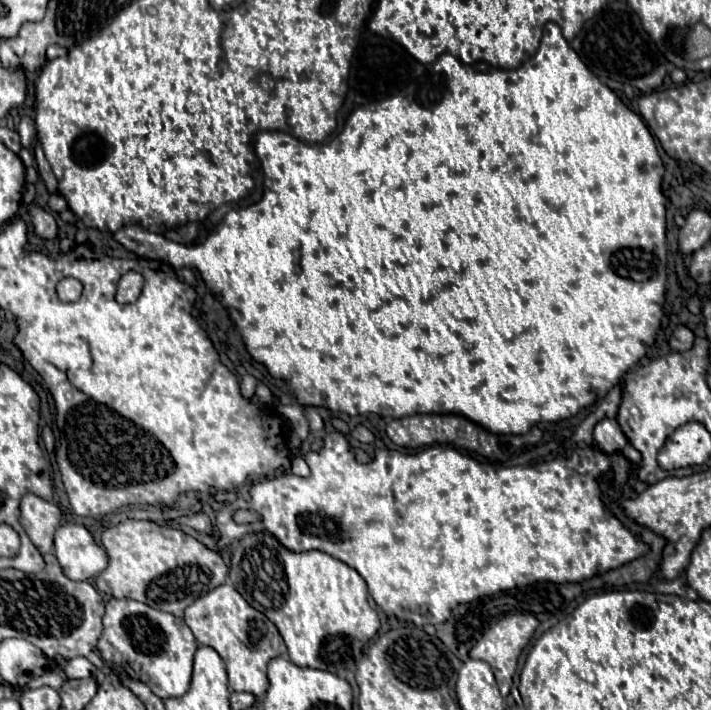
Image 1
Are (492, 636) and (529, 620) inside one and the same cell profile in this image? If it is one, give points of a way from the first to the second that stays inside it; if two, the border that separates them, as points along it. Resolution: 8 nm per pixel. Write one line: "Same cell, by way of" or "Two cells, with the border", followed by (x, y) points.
Same cell, by way of (512, 621)

